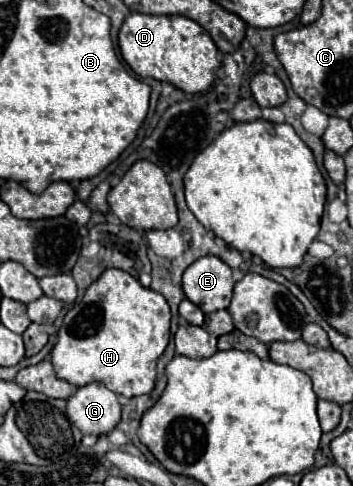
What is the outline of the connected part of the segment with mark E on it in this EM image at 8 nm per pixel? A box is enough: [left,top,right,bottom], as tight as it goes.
[183,255,233,313]

